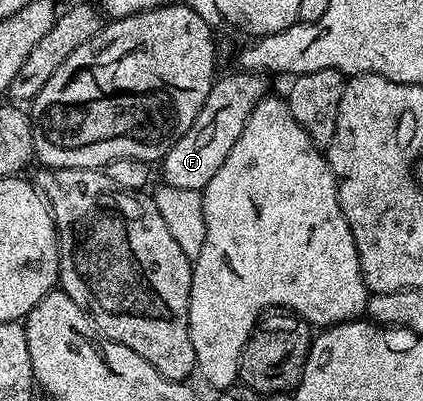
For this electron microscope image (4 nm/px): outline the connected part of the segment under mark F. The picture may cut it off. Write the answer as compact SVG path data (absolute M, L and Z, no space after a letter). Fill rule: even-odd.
M238 72L239 74L227 74L216 77L209 88L209 96L205 96L205 104L201 104L201 112L197 112L197 120L169 148L169 152L162 158L162 181L173 188L189 188L190 190L202 190L207 187L209 180L217 176L217 168L225 164L229 152L233 152L233 144L237 144L237 136L245 132L245 124L257 108L262 98L268 97L267 82L262 73Z

